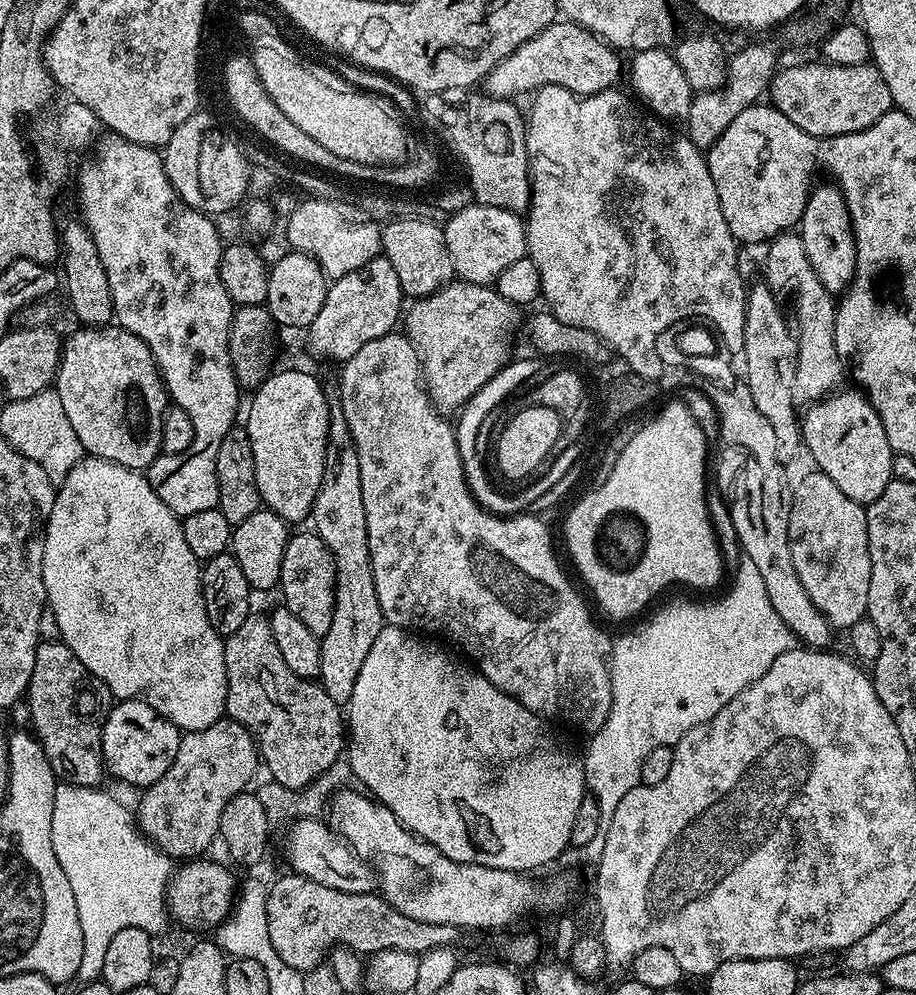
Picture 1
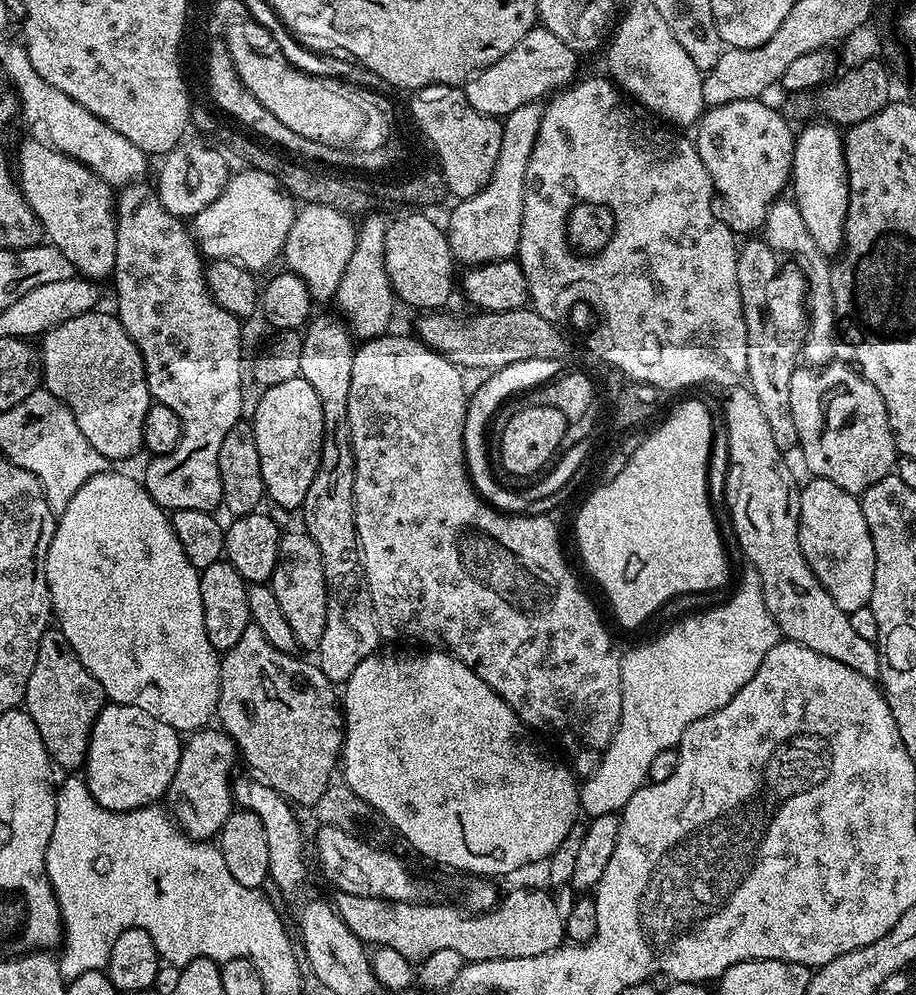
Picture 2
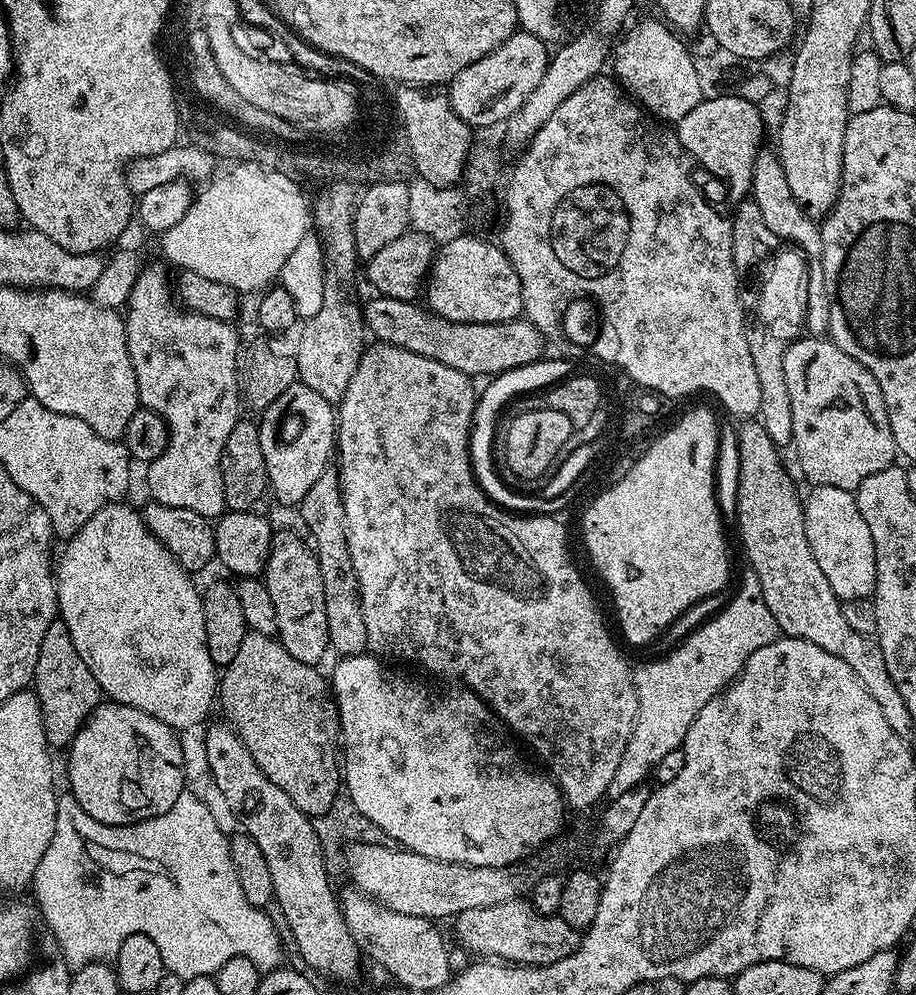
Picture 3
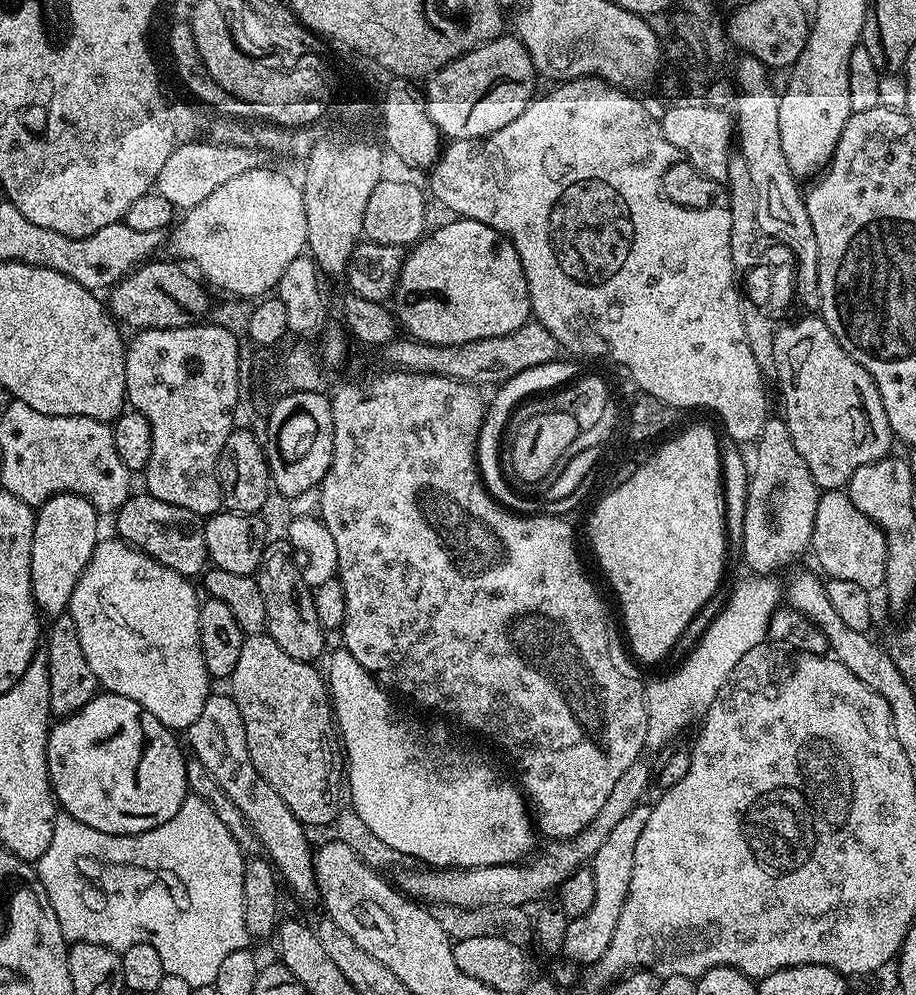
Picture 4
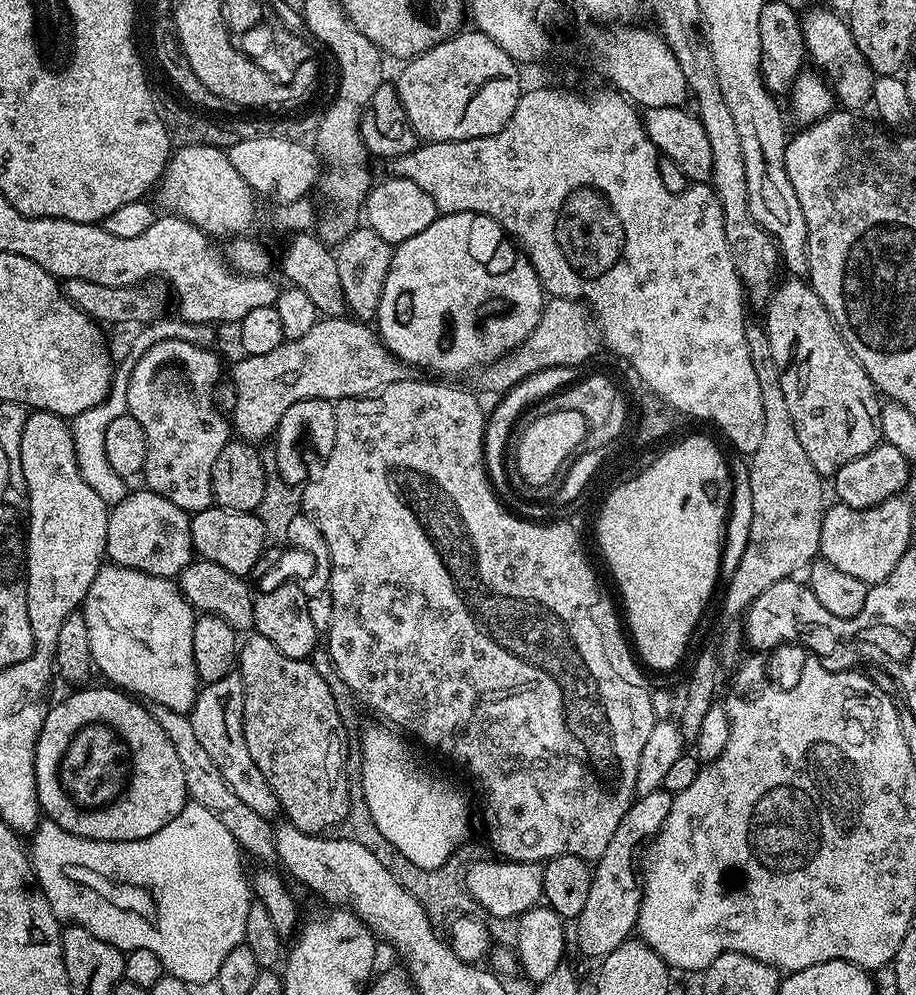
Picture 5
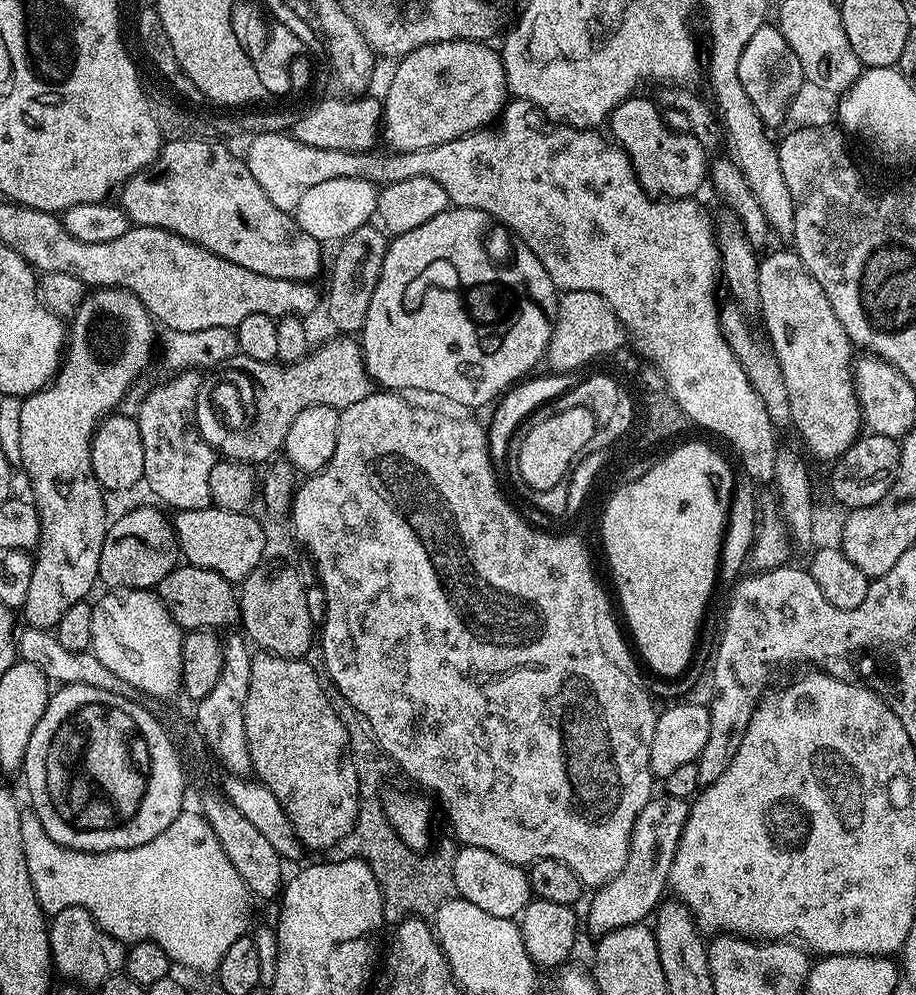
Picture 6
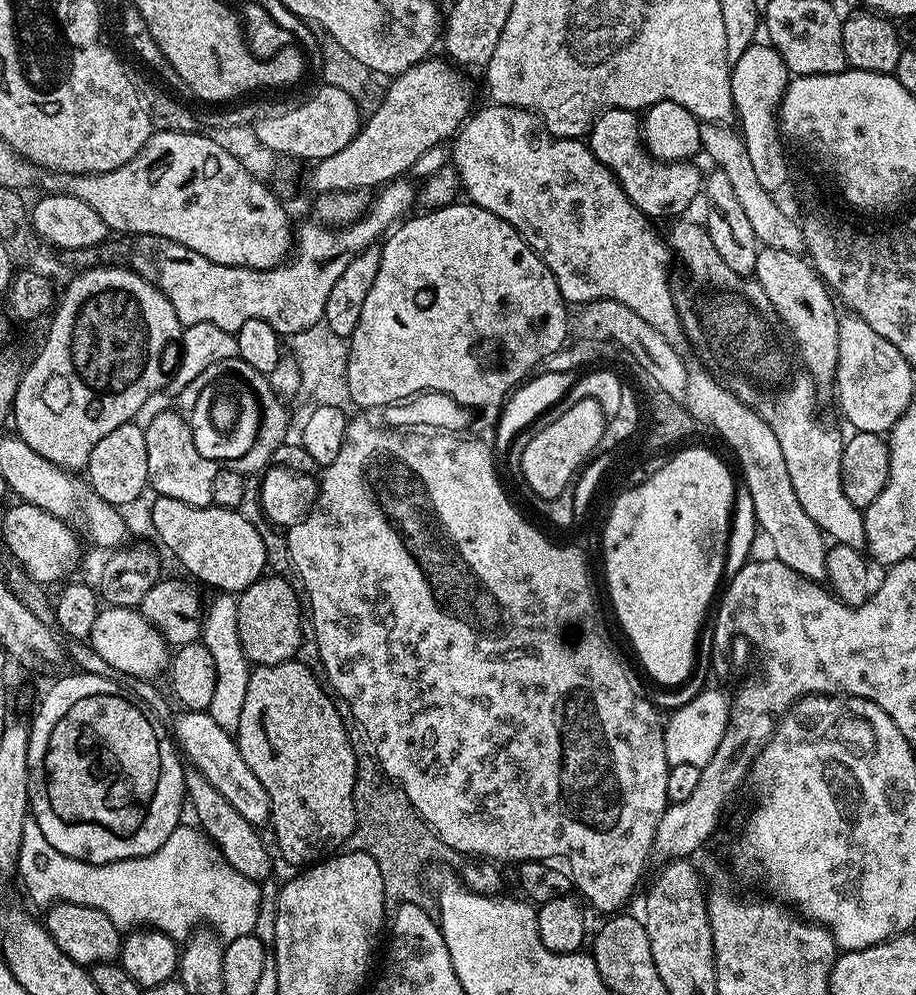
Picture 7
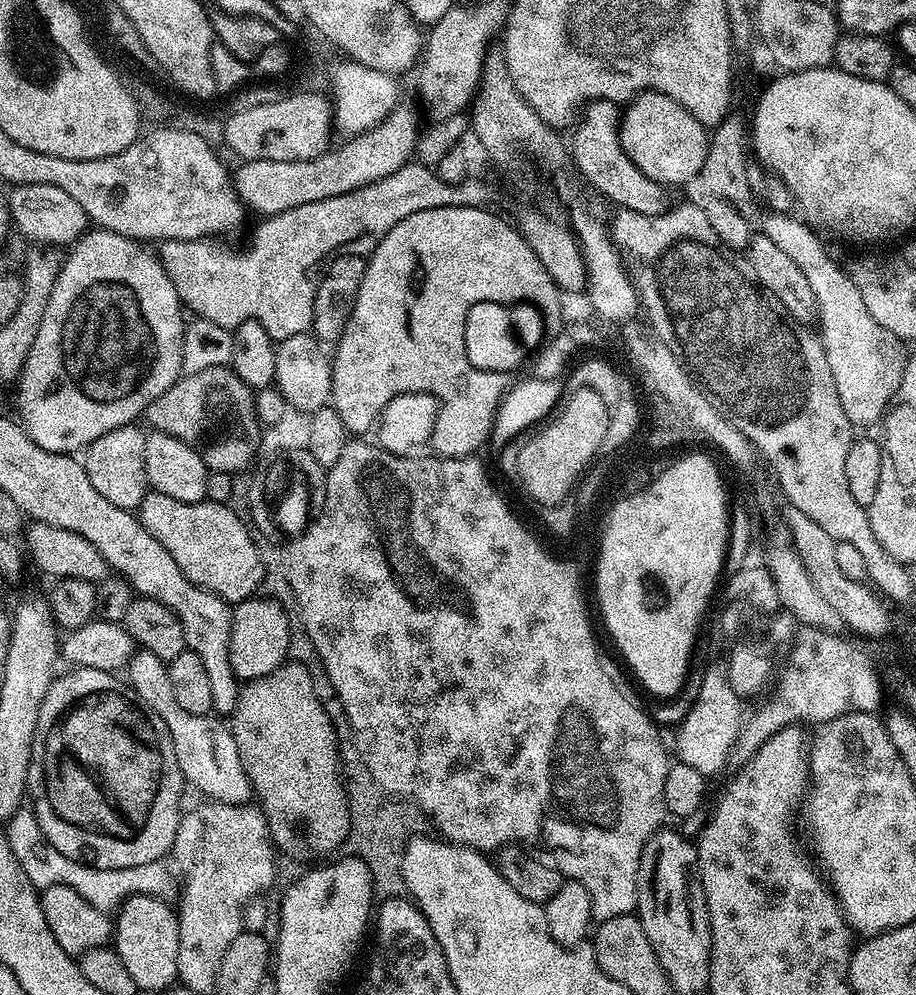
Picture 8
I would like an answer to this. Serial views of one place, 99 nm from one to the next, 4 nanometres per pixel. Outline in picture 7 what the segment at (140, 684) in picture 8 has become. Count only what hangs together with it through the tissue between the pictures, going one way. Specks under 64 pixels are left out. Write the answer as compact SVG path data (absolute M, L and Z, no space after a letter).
M181 711L175 717L175 726L174 740L183 759L197 768L205 776L206 781L210 782L211 786L214 786L215 790L218 790L243 818L246 818L246 821L255 826L267 825L272 814L270 794L266 794L266 786L262 786L262 782L254 778L254 770L246 766L246 758L242 758L240 747L236 744L233 735L222 730L222 726L218 726L218 722L210 718L208 711Z

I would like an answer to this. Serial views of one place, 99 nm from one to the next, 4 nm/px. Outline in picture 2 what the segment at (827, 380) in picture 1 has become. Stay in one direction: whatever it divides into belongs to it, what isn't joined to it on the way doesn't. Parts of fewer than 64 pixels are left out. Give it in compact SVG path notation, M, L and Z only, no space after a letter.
M777 198L768 207L762 229L762 239L781 257L796 256L794 264L799 275L804 278L808 314L808 330L804 334L802 360L805 365L822 368L831 365L836 360L836 315L834 314L830 260L822 254L822 250L818 250L814 238L810 238L810 230L806 230L806 222L802 222L802 214L798 214L798 206L795 202L791 199L784 199Z

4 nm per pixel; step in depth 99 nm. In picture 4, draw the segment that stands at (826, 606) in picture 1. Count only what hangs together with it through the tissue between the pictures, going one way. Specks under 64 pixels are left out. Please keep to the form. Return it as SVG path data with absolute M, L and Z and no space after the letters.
M828 490L820 497L810 552L820 563L819 571L828 578L847 578L869 590L883 589L886 578L886 550L888 543L884 531L875 524L843 491Z

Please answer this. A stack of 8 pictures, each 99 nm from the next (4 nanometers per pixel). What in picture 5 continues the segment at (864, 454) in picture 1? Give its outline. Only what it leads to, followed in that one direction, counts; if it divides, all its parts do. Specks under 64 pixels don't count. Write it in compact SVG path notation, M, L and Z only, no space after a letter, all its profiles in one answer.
M788 278L788 281L782 284L766 300L766 329L770 346L773 347L774 359L778 364L782 391L786 394L787 409L793 418L795 433L798 434L798 439L818 474L823 478L832 478L838 469L846 466L846 462L862 458L866 450L874 450L874 446L882 442L882 400L876 385L872 383L858 358L854 358L854 354L846 346L842 334L830 318L826 306L822 306L822 298L818 298L811 283L804 278Z

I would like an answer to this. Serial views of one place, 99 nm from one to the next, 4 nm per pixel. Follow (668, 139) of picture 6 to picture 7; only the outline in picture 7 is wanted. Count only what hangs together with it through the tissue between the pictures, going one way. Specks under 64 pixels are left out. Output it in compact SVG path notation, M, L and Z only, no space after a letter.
M625 108L604 109L592 124L586 137L586 143L588 149L594 154L594 158L598 158L598 162L602 162L602 166L606 166L616 175L616 181L622 186L626 198L630 198L630 202L634 206L638 206L638 210L642 210L644 215L649 218L655 218L655 216L683 217L687 213L684 211L695 202L696 195L698 197L701 195L702 173L700 174L699 170L695 168L695 163L686 160L665 162L651 156L644 146L642 120L637 113Z

